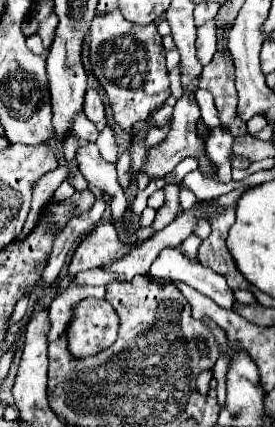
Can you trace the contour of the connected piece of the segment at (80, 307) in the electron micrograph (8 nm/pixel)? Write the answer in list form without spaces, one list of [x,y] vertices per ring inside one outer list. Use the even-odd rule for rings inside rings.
[[[100,299],[76,305],[68,323],[68,349],[74,357],[90,357],[110,347],[118,335],[116,311]]]

